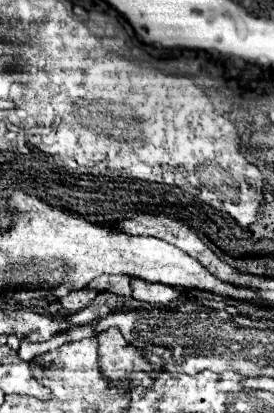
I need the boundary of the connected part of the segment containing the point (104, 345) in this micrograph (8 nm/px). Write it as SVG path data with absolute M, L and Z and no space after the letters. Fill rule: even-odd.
M108 328L98 334L98 362L108 380L114 384L120 384L122 378L134 370L142 370L148 374L162 372L160 358L152 356L152 360L146 360L140 350L130 346L120 330ZM140 364L140 366L138 366Z

